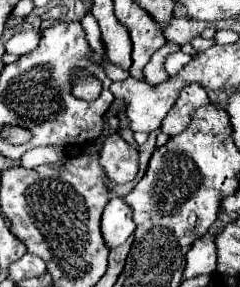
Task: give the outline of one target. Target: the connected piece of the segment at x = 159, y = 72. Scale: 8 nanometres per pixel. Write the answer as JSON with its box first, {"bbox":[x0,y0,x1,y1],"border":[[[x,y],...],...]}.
{"bbox":[143,41,179,85],"border":[[[167,41],[159,51],[155,51],[155,55],[151,57],[151,61],[145,65],[145,69],[143,69],[143,77],[145,77],[147,81],[151,81],[153,85],[157,85],[157,83],[169,79],[167,71],[163,68],[165,57],[167,57],[169,53],[175,53],[177,49],[179,49],[179,47],[177,47],[175,43]]]}

